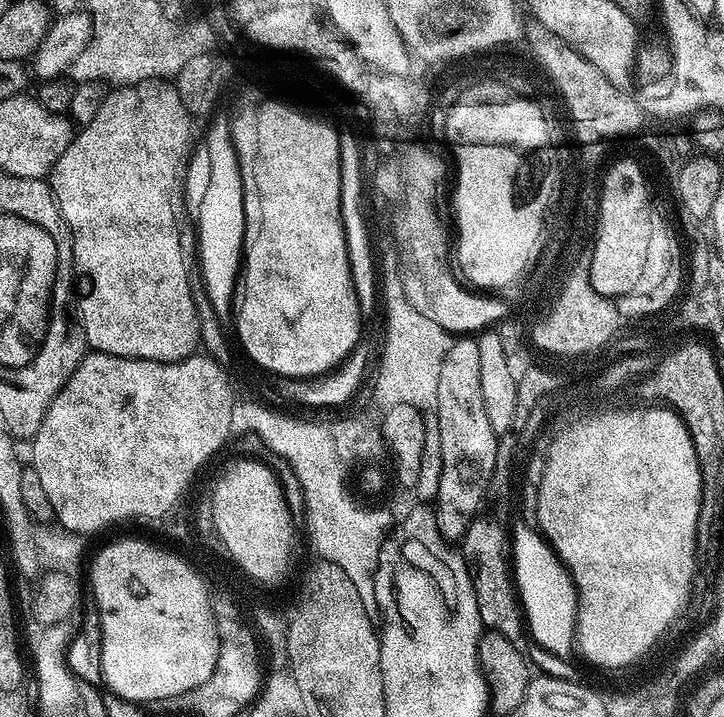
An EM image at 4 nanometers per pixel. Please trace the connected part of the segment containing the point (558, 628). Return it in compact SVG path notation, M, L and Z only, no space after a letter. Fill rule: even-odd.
M524 520L510 526L513 554L513 579L516 581L529 635L546 651L558 658L566 657L575 647L577 598L576 587L563 561L551 544Z

